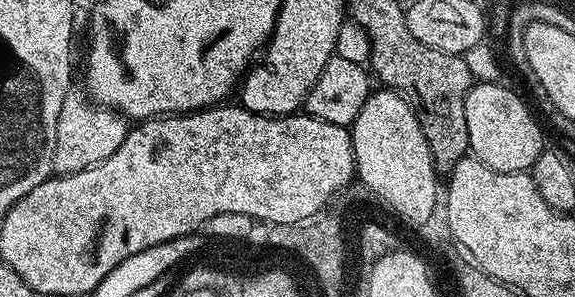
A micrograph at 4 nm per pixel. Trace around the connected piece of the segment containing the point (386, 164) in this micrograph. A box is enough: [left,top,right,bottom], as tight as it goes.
[351,88,439,228]

